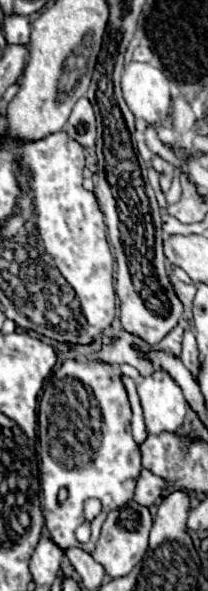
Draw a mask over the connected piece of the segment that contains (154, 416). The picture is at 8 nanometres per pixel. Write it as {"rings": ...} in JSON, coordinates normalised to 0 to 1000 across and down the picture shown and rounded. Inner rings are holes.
{"rings":[[[779,624],[692,638],[663,651],[663,668],[692,689],[692,712],[712,733],[846,729],[894,699],[894,675],[875,658]]]}

